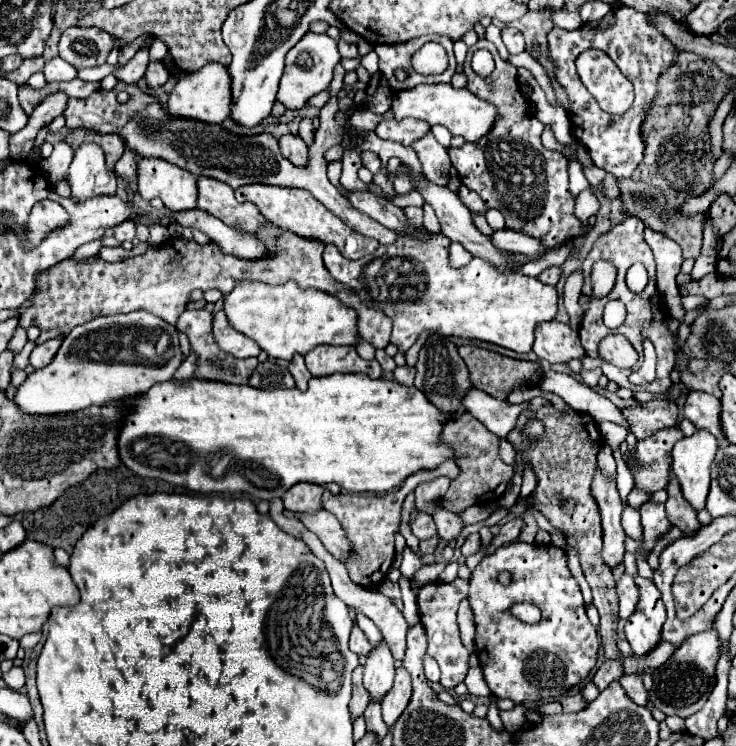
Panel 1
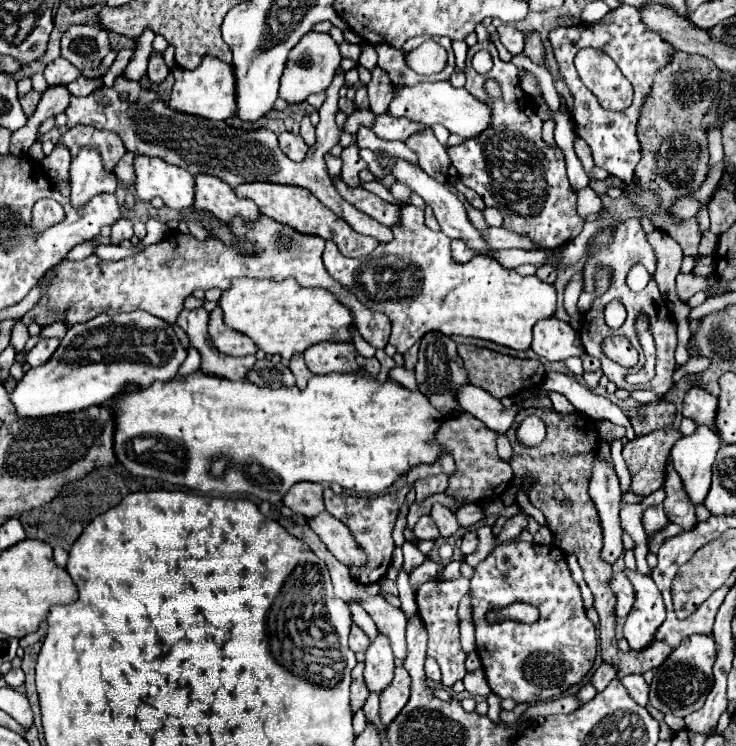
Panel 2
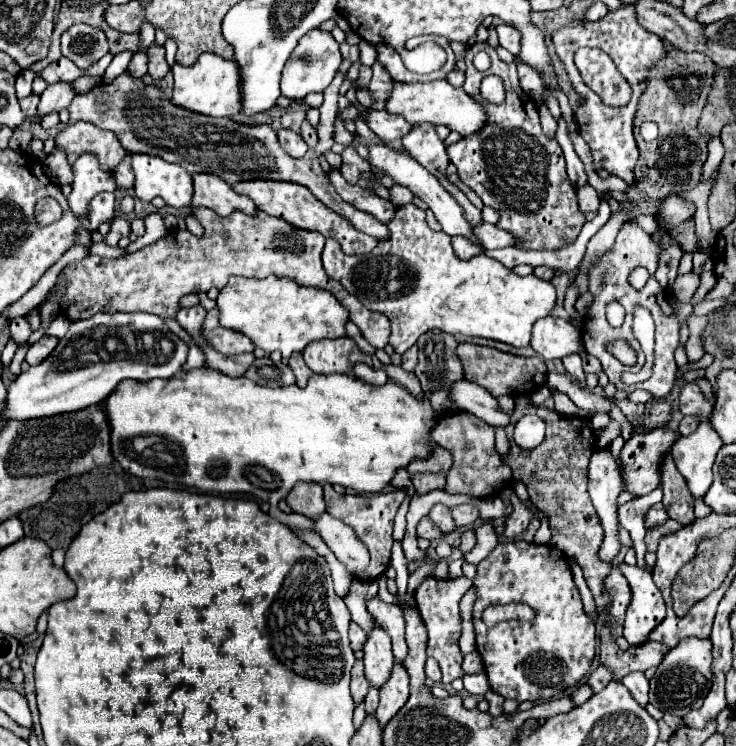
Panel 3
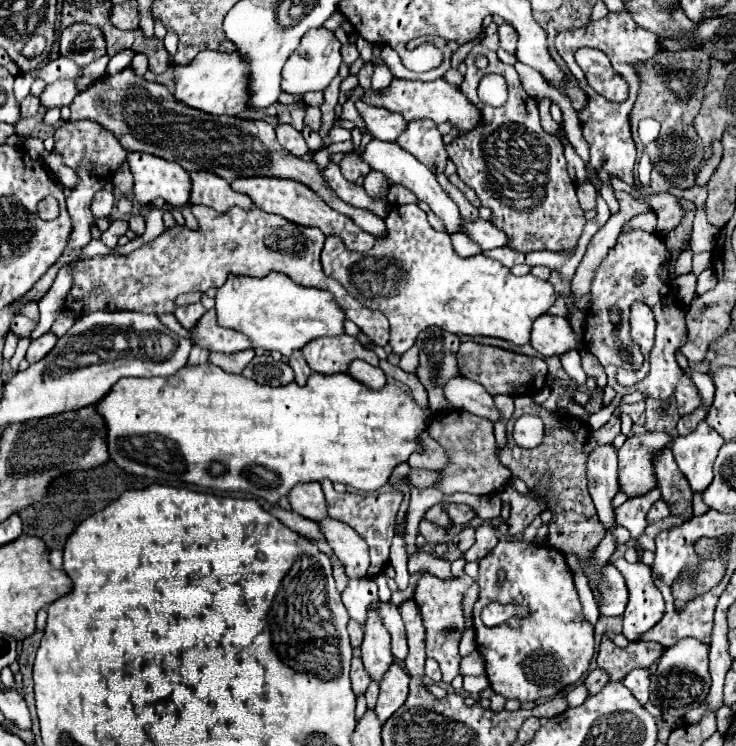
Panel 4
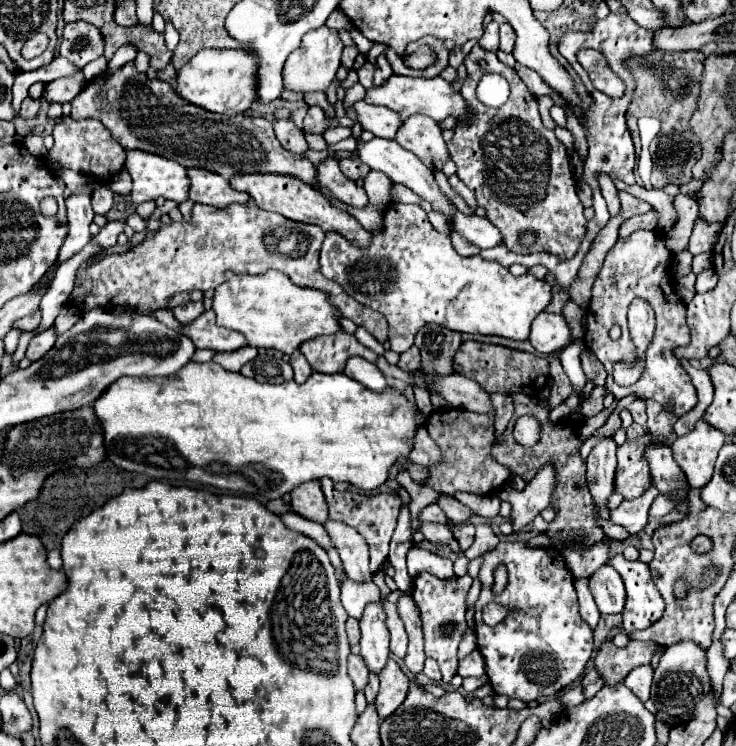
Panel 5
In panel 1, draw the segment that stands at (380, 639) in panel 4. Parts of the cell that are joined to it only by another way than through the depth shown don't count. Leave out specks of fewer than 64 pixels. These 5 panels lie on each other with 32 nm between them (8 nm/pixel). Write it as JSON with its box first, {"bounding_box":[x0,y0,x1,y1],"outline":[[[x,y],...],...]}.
{"bounding_box":[364,640,394,700],"outline":[[[384,640],[378,642],[366,656],[364,666],[364,688],[370,692],[372,698],[380,700],[394,682],[394,658],[390,648],[384,644]]]}

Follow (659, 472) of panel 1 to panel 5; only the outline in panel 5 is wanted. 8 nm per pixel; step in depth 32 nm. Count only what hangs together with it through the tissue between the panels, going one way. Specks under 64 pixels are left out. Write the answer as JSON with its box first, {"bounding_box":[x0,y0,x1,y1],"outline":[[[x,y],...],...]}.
{"bounding_box":[616,434,662,500],"outline":[[[646,434],[640,440],[624,442],[622,446],[618,446],[616,492],[622,494],[626,500],[642,496],[644,490],[652,484],[648,462],[642,456],[648,442],[662,442],[662,440]]]}

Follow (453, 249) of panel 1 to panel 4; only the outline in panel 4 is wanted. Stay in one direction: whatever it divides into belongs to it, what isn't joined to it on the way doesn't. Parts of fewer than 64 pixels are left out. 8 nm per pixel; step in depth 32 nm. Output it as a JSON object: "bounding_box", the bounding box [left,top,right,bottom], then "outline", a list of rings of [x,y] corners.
{"bounding_box":[452,232,482,258],"outline":[[[460,232],[452,234],[452,244],[454,244],[456,254],[460,254],[462,258],[466,258],[466,256],[476,256],[476,254],[480,254],[480,252],[482,252],[482,250],[480,250],[480,246],[476,246],[470,238],[466,238],[466,236],[464,236],[464,234],[460,234]]]}

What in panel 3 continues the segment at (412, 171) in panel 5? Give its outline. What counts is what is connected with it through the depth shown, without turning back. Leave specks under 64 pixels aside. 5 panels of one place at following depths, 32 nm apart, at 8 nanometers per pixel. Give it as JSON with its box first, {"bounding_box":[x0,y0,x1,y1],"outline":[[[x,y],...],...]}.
{"bounding_box":[368,144,476,242],"outline":[[[372,144],[372,146],[368,146],[368,152],[370,152],[370,156],[368,156],[370,166],[374,166],[374,168],[386,172],[386,176],[390,176],[396,184],[402,184],[402,186],[410,188],[420,200],[424,200],[424,202],[428,204],[428,208],[434,212],[434,216],[440,220],[442,230],[444,230],[448,236],[462,234],[462,236],[470,238],[472,242],[476,242],[476,238],[474,238],[474,234],[472,234],[472,230],[470,230],[470,224],[464,220],[464,214],[462,214],[462,208],[458,206],[458,202],[440,186],[440,182],[438,182],[436,176],[428,174],[428,170],[426,170],[420,162],[416,162],[410,154],[400,152],[400,150],[396,150],[396,148],[392,148],[392,146],[386,146],[386,144]]]}

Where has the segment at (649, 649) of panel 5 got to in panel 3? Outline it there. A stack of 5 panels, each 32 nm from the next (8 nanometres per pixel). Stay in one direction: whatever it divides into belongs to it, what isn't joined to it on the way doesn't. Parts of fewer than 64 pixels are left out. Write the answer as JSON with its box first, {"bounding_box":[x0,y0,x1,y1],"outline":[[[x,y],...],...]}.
{"bounding_box":[600,626,668,680],"outline":[[[606,626],[600,634],[600,666],[608,668],[614,676],[614,680],[622,680],[626,674],[634,670],[648,670],[652,666],[658,666],[662,656],[668,652],[664,644],[655,641],[647,641],[644,644],[628,650],[621,650],[616,646],[610,628]]]}

